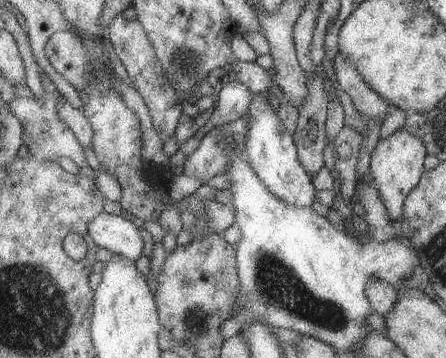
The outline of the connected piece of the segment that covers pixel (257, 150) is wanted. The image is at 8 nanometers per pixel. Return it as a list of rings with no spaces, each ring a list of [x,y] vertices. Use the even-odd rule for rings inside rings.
[[[253,94],[249,109],[243,117],[246,119],[248,131],[245,140],[246,162],[267,191],[279,201],[296,208],[309,207],[316,193],[311,184],[312,179],[299,163],[292,134],[285,130],[268,103],[267,98]]]

